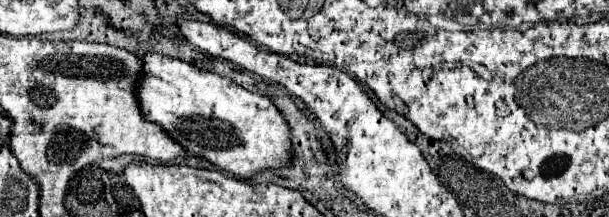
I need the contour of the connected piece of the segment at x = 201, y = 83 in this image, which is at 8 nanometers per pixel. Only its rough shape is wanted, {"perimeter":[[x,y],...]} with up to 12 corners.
{"perimeter":[[147,52],[137,104],[189,154],[249,178],[289,166],[275,104]]}

